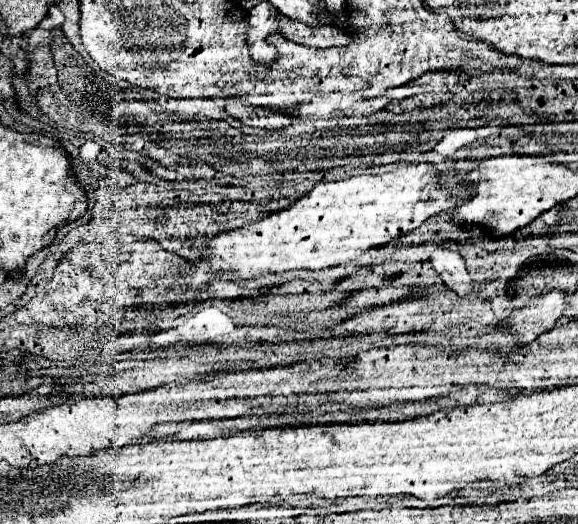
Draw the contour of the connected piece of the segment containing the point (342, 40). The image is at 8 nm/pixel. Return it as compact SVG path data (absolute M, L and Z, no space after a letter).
M280 14L280 26L284 26L288 40L294 40L298 44L312 46L312 48L332 48L332 46L354 44L354 40L338 26L308 28L308 26L300 26L300 22L288 22L288 18L284 18L282 14Z

